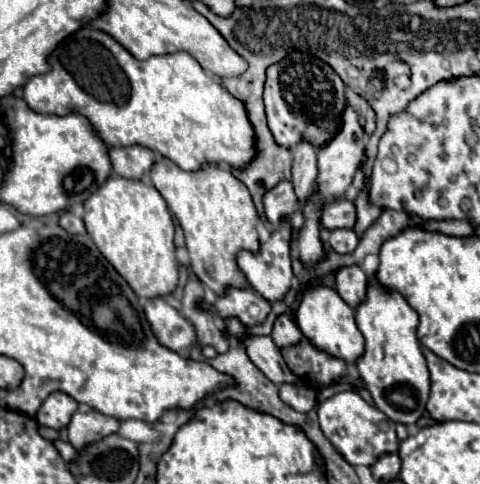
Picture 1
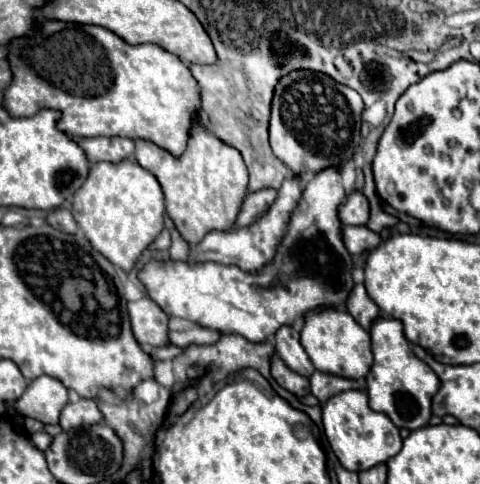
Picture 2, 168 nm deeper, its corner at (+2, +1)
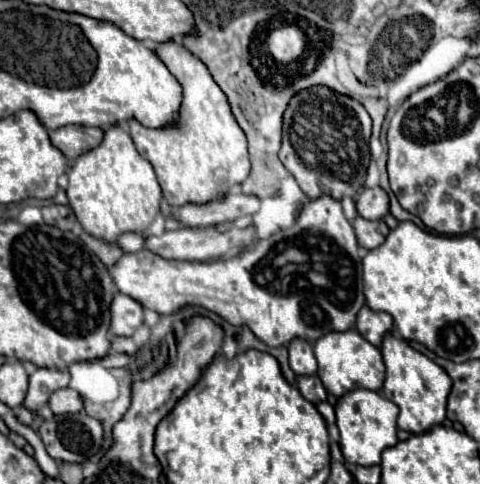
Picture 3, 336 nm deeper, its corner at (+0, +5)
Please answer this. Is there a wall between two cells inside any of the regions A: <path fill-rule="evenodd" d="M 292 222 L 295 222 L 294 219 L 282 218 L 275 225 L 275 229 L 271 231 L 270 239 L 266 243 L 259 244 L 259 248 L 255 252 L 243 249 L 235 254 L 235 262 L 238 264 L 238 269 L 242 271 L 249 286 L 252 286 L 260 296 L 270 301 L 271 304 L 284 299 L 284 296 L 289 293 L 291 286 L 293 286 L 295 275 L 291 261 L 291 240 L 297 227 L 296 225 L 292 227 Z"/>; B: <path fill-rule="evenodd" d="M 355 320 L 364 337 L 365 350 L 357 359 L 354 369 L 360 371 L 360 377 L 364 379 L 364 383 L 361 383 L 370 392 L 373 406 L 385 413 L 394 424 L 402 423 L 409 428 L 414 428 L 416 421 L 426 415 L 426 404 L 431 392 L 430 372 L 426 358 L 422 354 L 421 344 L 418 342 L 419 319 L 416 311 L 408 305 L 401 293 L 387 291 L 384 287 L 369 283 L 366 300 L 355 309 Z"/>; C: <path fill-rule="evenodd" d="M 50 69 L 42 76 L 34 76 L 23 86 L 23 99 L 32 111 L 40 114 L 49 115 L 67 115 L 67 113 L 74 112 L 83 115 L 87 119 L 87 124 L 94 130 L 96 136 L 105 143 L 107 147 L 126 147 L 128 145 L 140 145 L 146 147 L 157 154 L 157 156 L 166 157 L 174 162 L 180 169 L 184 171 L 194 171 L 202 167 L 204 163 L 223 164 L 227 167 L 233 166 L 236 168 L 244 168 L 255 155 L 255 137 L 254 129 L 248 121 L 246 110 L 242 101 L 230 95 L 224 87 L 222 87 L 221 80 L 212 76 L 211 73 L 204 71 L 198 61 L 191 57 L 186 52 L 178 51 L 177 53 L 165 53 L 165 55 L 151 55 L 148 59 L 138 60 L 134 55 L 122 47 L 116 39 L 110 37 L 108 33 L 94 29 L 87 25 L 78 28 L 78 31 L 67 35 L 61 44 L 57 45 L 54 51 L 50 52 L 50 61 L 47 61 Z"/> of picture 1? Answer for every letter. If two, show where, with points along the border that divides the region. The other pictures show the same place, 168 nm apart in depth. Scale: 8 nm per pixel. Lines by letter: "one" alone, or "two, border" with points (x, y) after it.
A: one
B: one
C: one

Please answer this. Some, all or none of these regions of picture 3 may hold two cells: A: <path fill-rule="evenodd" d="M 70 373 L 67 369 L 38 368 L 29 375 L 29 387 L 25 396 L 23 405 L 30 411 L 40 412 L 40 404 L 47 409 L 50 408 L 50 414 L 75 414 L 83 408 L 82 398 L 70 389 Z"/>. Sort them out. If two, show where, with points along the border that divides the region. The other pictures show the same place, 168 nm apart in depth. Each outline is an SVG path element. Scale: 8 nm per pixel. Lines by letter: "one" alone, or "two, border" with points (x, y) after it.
A: two, border (68, 387), (56, 389), (49, 396), (46, 406)

